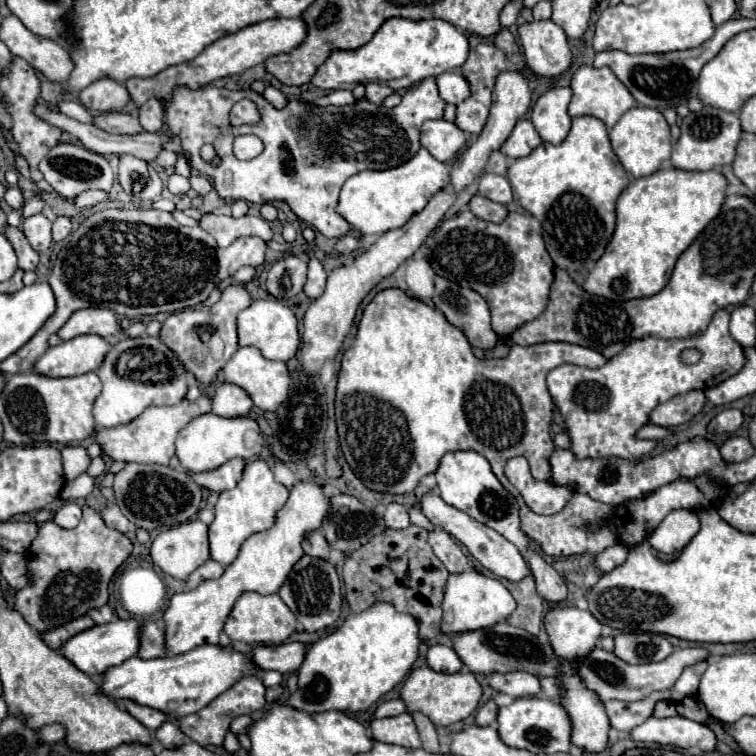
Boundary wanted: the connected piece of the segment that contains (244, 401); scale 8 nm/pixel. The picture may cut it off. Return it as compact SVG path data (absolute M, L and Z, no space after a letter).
M222 382L216 386L216 392L212 396L212 412L218 416L246 416L252 408L250 396L236 384Z

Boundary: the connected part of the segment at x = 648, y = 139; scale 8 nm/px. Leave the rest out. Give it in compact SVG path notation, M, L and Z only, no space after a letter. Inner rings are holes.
M648 106L630 108L618 120L618 124L610 130L610 142L612 142L612 148L618 156L618 160L622 162L626 172L632 174L634 178L654 174L660 168L660 162L670 158L670 154L672 154L670 126L656 108L648 108Z

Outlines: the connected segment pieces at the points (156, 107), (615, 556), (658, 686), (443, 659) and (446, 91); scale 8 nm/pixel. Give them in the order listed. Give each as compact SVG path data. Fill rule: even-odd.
M150 98L140 106L138 118L140 118L140 126L146 132L158 132L164 124L164 106L156 98Z
M616 544L616 546L606 548L604 552L600 552L600 554L596 556L594 564L598 566L600 572L608 572L608 570L620 566L620 564L624 562L624 558L626 558L626 548L620 546L620 544Z
M690 646L690 648L680 648L674 654L670 654L666 660L662 662L650 662L650 664L628 664L624 660L620 660L614 652L606 652L604 648L594 648L592 654L588 654L586 658L582 658L578 662L578 672L584 680L584 684L594 690L602 702L608 700L624 700L624 702L636 702L636 700L644 700L648 698L652 692L660 692L660 690L670 690L676 680L680 678L682 670L688 666L694 666L702 660L708 660L710 654L706 648L700 646Z
M444 644L430 646L426 652L426 660L428 660L428 666L432 670L446 672L446 674L458 672L462 666L462 660L458 658L458 654L450 646L444 646Z
M444 72L436 78L436 84L438 84L440 98L444 102L450 102L450 104L458 104L464 98L468 98L468 94L470 94L468 82L460 72L458 74L456 72Z

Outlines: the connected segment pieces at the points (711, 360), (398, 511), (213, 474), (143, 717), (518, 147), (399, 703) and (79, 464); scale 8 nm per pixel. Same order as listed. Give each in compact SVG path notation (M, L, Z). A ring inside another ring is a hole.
M722 308L714 314L712 322L708 324L708 328L702 334L696 334L692 338L674 338L674 340L662 340L662 338L654 338L654 336L646 336L646 338L638 338L634 342L630 342L618 356L614 356L612 360L608 360L604 366L600 368L582 368L582 366L574 366L574 364L564 364L554 368L552 372L548 372L546 384L548 390L566 422L566 434L572 442L572 452L576 454L576 458L584 460L584 458L606 458L606 456L614 456L614 458L622 458L622 460L632 460L638 462L640 458L648 456L654 448L658 448L662 444L662 440L642 440L638 438L638 430L648 424L650 420L650 412L658 406L668 402L670 398L678 396L678 394L686 394L690 390L706 390L710 386L716 386L720 380L730 378L732 374L740 372L740 368L744 366L744 352L742 346L730 336L728 332L728 312ZM684 348L698 348L702 350L702 358L698 364L694 366L684 366L680 362L680 352Z
M388 504L384 520L386 520L388 528L408 528L410 526L408 512L402 504Z
M234 458L234 460L228 460L226 464L214 468L214 470L208 470L208 472L188 472L188 476L200 486L200 488L206 488L210 492L224 492L224 490L230 490L232 486L236 486L236 482L240 480L240 474L242 474L242 468L244 468L244 460L240 458Z
M122 700L122 706L126 708L128 714L132 714L136 720L140 720L146 728L156 730L162 722L166 722L166 714L148 706L140 706L134 700Z
M520 120L514 126L508 140L502 144L500 152L504 152L510 158L522 158L522 156L528 156L540 144L542 144L542 138L534 130L532 122L530 120Z
M394 698L394 700L382 702L382 704L378 706L378 710L376 710L376 716L378 716L378 718L386 718L386 716L398 716L398 714L402 714L402 712L406 712L404 700L402 700L402 698Z
M64 446L62 448L62 462L64 462L64 470L66 470L64 476L70 482L88 468L90 456L86 454L86 450L82 446Z

